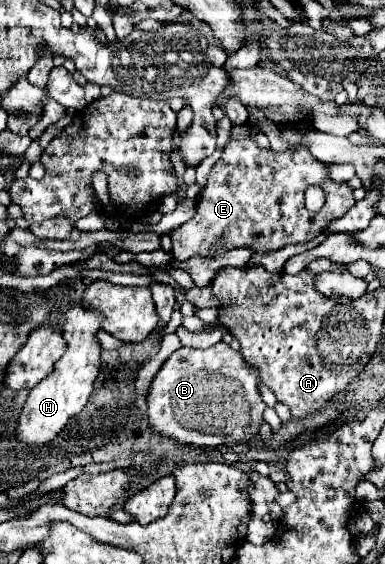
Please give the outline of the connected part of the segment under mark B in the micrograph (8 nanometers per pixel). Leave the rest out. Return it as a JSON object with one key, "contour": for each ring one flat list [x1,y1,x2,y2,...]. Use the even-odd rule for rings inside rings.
{"contour":[[217,343,217,345,213,345,213,347,209,347,209,349,191,349,191,347,181,347,181,349,177,349,165,363,163,363,163,367,159,369,159,373,153,377,153,383,151,383,151,389,149,389,149,395,147,395,147,417,149,417,149,425,151,425,151,431,153,433,157,433,157,435,163,435,163,437,169,437,169,439,175,439,177,443,183,443,185,445,185,433,193,433,193,439,195,439,195,435,199,435,199,441,201,441,201,435,219,435,219,437,225,437,225,435,231,435,233,437,233,443,247,443,247,441,251,441,257,433,259,433,259,425,263,423,263,411,267,409,267,405,263,403,263,399,261,399,261,393,259,393,259,383,261,381,261,377,259,377,259,371,257,371,257,367,249,367,245,361,243,361,243,357,241,357,241,353,239,351,233,351,227,343]]}

